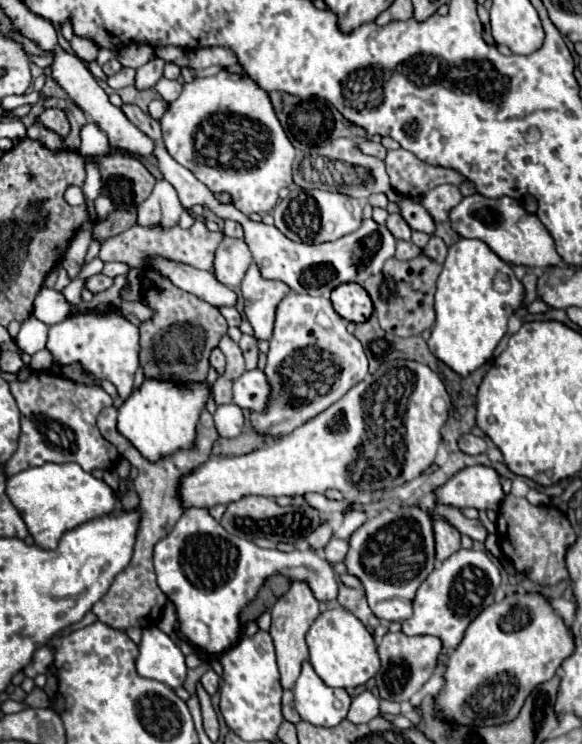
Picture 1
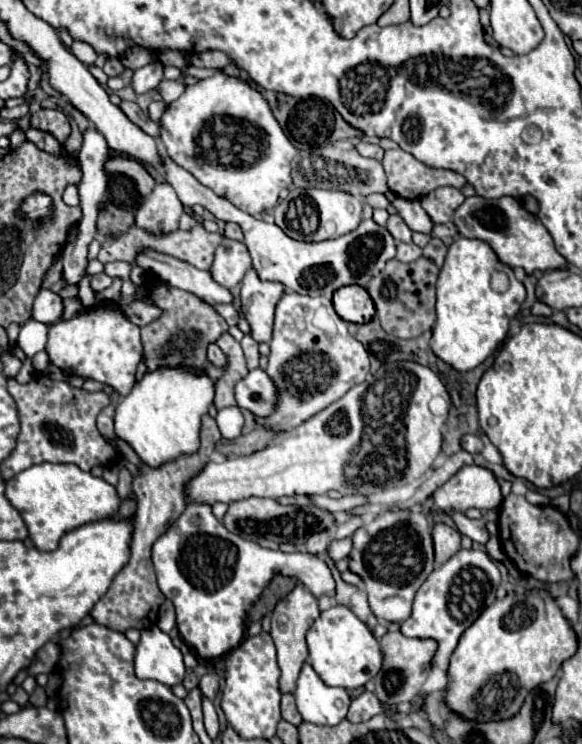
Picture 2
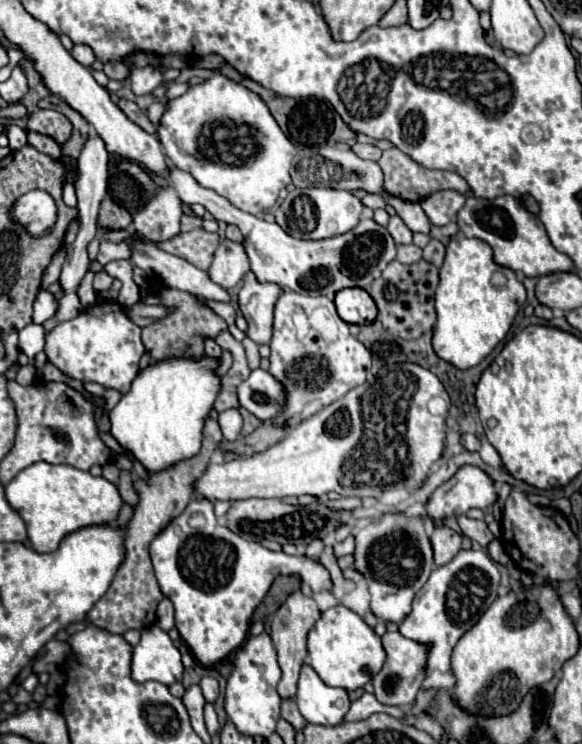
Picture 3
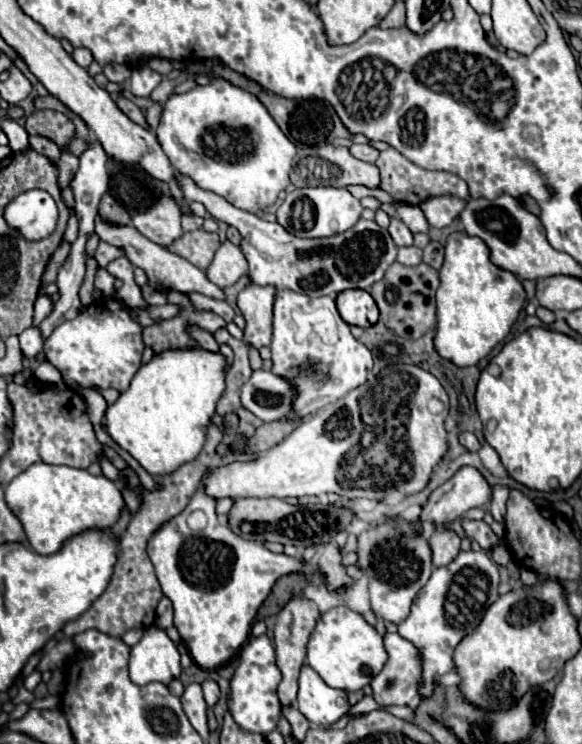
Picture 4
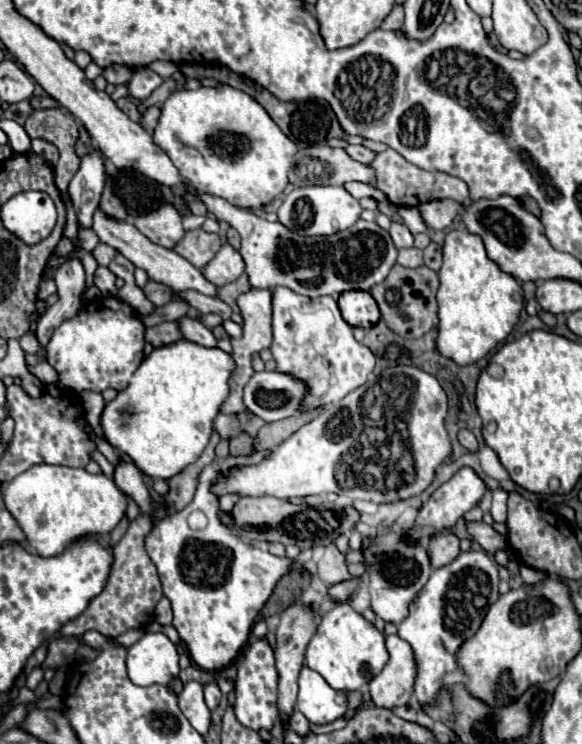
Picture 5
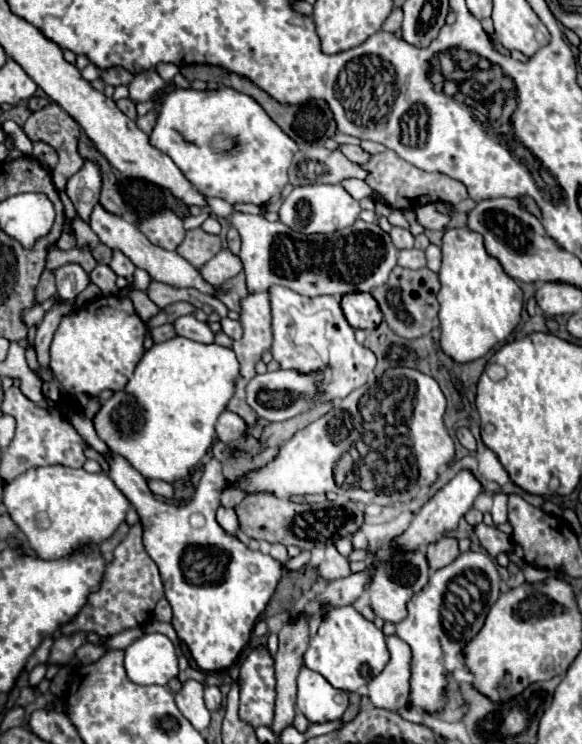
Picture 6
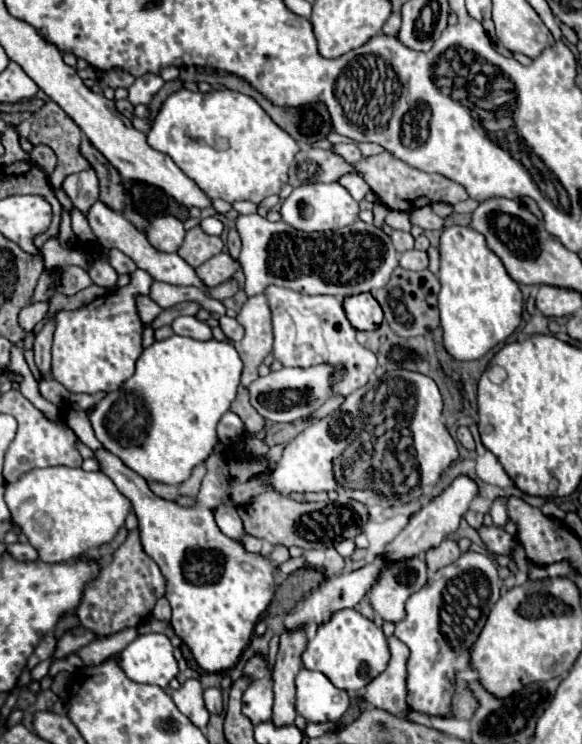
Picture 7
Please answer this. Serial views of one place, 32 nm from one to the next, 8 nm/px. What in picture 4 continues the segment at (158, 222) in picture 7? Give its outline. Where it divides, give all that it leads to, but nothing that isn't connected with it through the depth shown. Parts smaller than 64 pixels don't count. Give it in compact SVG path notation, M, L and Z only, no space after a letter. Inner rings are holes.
M160 198L156 206L148 208L144 214L134 216L132 224L148 240L160 246L170 246L174 240L178 240L184 234L180 226L180 216L182 212L176 206L174 198Z

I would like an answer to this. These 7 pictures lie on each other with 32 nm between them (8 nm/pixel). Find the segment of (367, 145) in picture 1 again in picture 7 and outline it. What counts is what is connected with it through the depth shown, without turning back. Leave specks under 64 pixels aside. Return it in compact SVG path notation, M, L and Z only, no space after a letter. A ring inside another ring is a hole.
M334 144L332 152L336 152L338 156L342 156L348 164L356 164L358 160L362 160L362 154L358 150L356 144Z

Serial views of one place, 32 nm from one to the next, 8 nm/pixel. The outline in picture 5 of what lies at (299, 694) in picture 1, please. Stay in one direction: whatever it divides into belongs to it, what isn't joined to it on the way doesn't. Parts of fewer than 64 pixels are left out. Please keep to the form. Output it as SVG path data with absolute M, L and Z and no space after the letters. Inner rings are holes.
M308 666L300 670L298 688L298 710L310 720L310 724L328 724L344 716L348 706L346 692L334 690Z

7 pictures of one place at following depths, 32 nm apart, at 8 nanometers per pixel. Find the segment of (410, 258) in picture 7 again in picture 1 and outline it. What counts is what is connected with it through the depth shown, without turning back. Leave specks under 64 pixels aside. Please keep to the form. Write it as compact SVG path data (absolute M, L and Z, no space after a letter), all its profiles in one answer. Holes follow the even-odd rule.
M398 242L398 246L396 246L396 258L398 260L414 260L420 254L422 254L422 250L412 242Z

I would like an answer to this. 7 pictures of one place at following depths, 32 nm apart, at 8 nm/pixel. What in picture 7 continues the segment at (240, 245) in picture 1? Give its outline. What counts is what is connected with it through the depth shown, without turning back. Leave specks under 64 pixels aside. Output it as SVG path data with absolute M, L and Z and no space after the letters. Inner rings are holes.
M222 252L222 254L210 258L208 262L204 262L202 266L198 266L196 274L206 288L212 288L212 286L218 286L220 282L232 278L236 274L236 270L238 270L238 264L230 258L230 254Z

